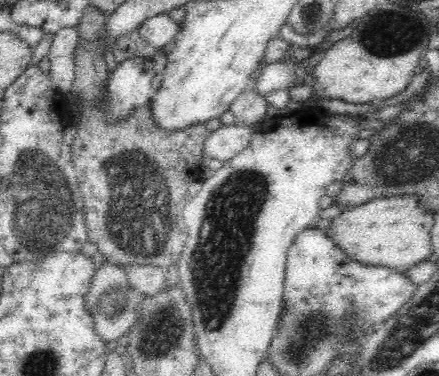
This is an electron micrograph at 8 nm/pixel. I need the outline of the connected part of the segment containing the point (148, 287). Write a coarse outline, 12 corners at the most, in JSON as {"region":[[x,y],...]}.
{"region":[[119,265],[129,286],[144,295],[165,287],[167,272],[154,265]]}

